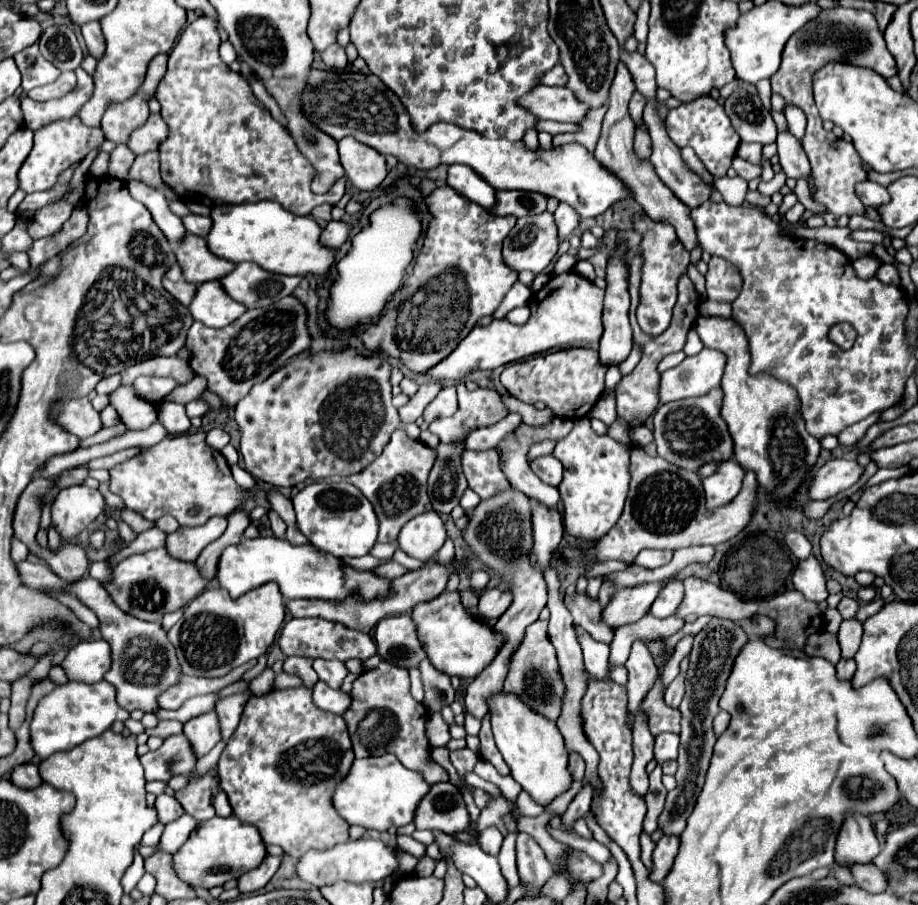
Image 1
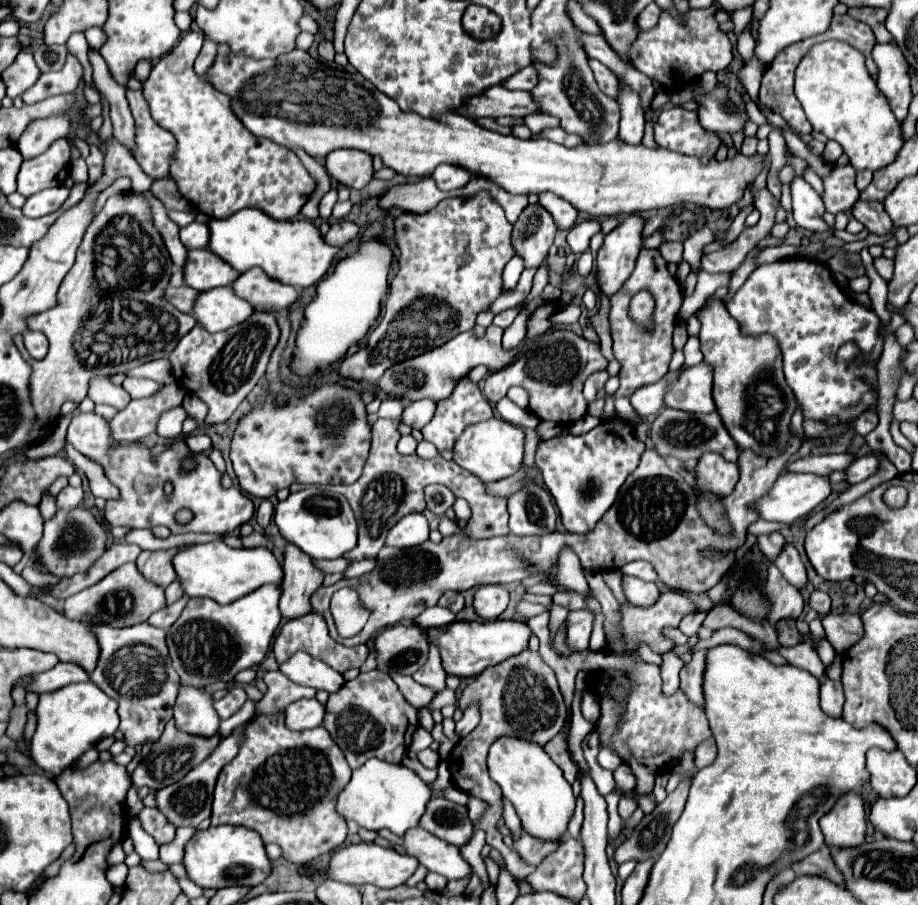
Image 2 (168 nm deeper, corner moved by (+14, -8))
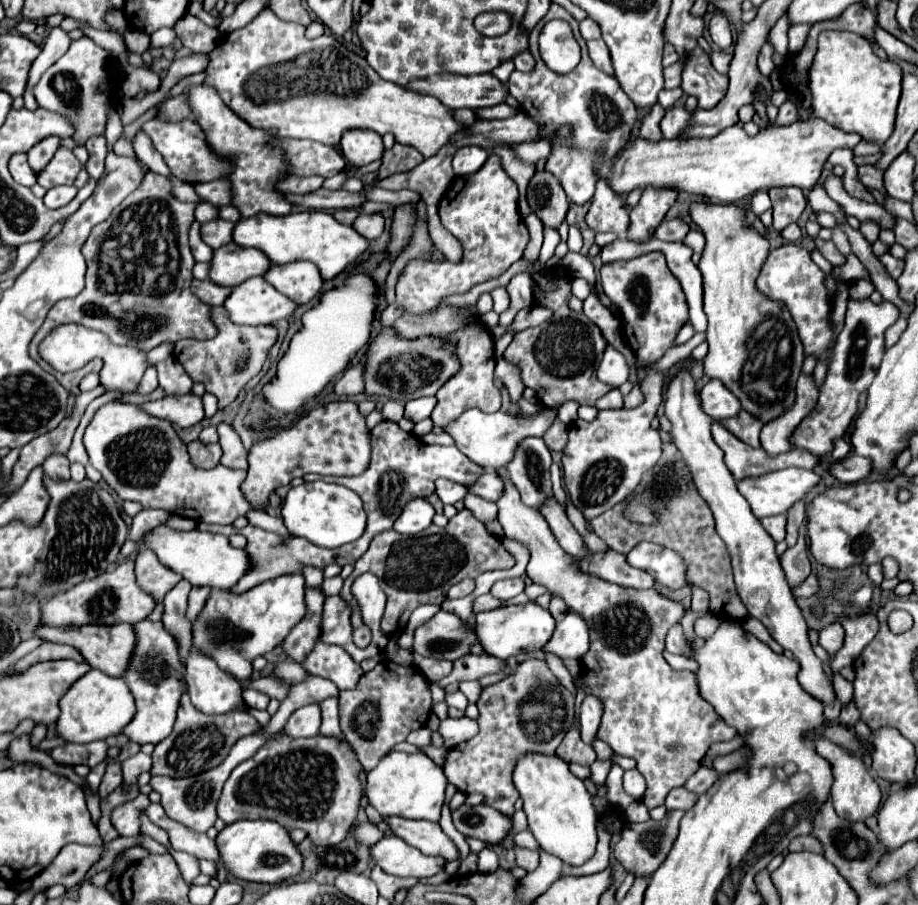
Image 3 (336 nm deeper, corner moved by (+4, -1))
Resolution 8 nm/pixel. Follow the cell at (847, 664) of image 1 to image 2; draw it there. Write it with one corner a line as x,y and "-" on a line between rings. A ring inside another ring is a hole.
825,680
821,684
821,708
827,716
831,718
839,718
841,712
843,712
843,688
841,688
841,682
833,682
833,680

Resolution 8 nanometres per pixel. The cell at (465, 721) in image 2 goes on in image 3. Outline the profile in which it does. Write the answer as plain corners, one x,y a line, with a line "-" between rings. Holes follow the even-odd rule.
447,717
445,721
441,721
441,729
439,733
445,739
445,747
453,749
455,745
475,737
479,733
479,723
469,719
469,717
461,717
461,719
451,719

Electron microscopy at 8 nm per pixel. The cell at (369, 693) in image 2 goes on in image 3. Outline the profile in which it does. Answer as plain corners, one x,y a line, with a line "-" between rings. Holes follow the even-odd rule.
379,663
373,671
365,673
357,687
351,691
339,691
339,725
343,737
355,749
365,771
375,769
379,759
387,755
393,745
407,739
413,729
421,729
431,713
429,681
419,669

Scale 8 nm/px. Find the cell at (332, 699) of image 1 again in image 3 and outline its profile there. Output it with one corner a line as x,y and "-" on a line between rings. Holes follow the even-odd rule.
311,703
297,709
289,717
285,733
291,737
311,737
319,731
319,727
321,727
321,707
317,703

